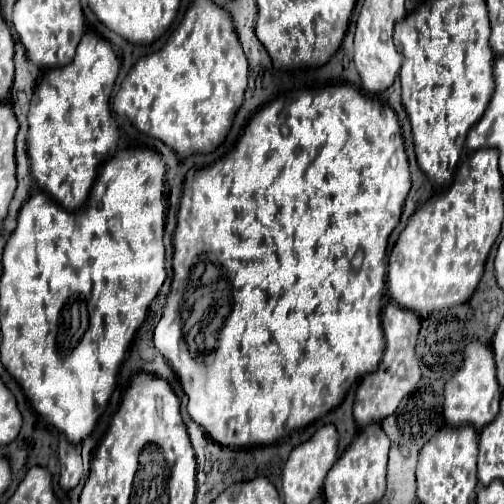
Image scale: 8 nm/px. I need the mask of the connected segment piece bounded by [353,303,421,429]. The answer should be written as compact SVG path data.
M389 303L387 309L381 315L381 325L383 325L383 335L385 335L385 351L383 357L373 373L367 373L355 391L355 403L353 403L353 415L357 425L363 429L367 423L381 421L387 415L391 415L399 401L413 391L421 377L419 361L415 355L415 345L417 345L417 335L421 329L419 315L415 315L409 309L399 307L397 303Z

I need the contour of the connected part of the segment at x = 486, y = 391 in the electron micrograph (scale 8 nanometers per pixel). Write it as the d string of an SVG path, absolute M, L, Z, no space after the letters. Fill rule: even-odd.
M475 339L465 347L459 369L445 383L445 403L443 403L445 421L449 425L473 423L475 429L483 429L497 417L499 401L501 401L501 387L495 379L495 359L491 355L491 347Z

